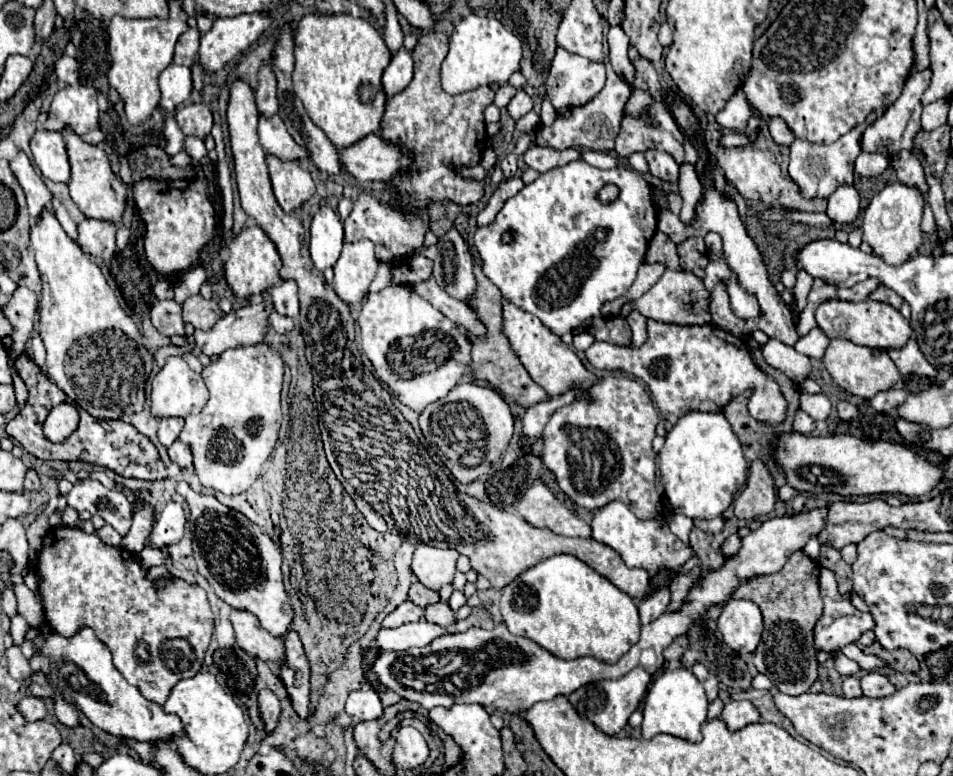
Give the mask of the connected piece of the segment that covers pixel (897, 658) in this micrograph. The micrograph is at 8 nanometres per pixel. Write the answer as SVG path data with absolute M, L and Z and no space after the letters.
M878 642L870 644L870 646L862 646L862 650L866 654L874 654L880 660L884 660L892 670L898 670L902 674L910 674L910 672L918 672L920 670L920 662L908 652L908 650L886 650L882 648Z

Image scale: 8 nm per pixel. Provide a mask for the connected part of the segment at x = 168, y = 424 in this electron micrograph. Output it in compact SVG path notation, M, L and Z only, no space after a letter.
M164 418L164 420L160 420L160 426L158 426L160 444L168 448L178 438L182 426L184 426L184 418Z

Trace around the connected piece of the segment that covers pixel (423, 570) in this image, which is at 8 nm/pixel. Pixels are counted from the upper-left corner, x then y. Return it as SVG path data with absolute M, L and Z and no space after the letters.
M420 544L412 556L412 572L416 578L430 590L440 590L450 584L456 574L458 552L452 548L434 548L428 544Z

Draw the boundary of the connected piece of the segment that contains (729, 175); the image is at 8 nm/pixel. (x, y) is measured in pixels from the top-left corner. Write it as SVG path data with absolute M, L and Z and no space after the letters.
M753 115L747 124L746 132L758 129L755 146L740 146L724 148L719 144L720 131L717 131L716 122L709 122L705 129L705 143L711 155L716 156L718 166L724 170L726 180L748 200L758 200L762 204L782 208L782 210L802 210L802 212L826 212L826 200L824 198L812 198L806 200L800 196L796 184L788 176L789 147L774 144L769 129L768 119Z

